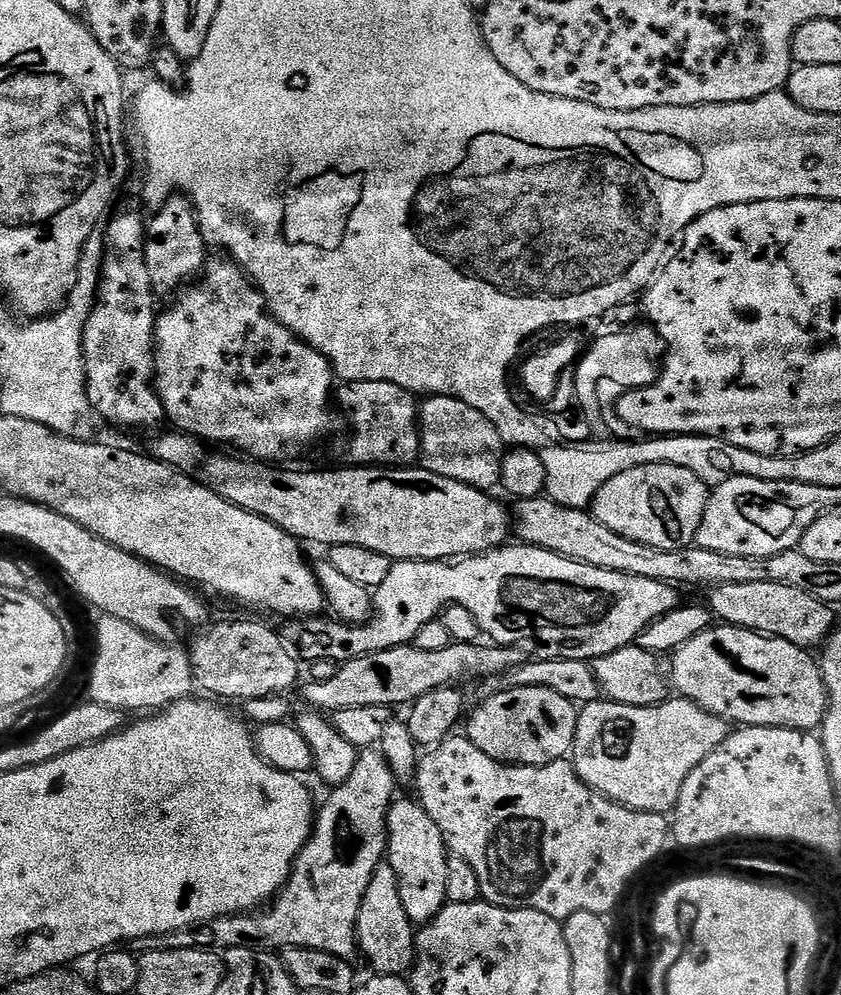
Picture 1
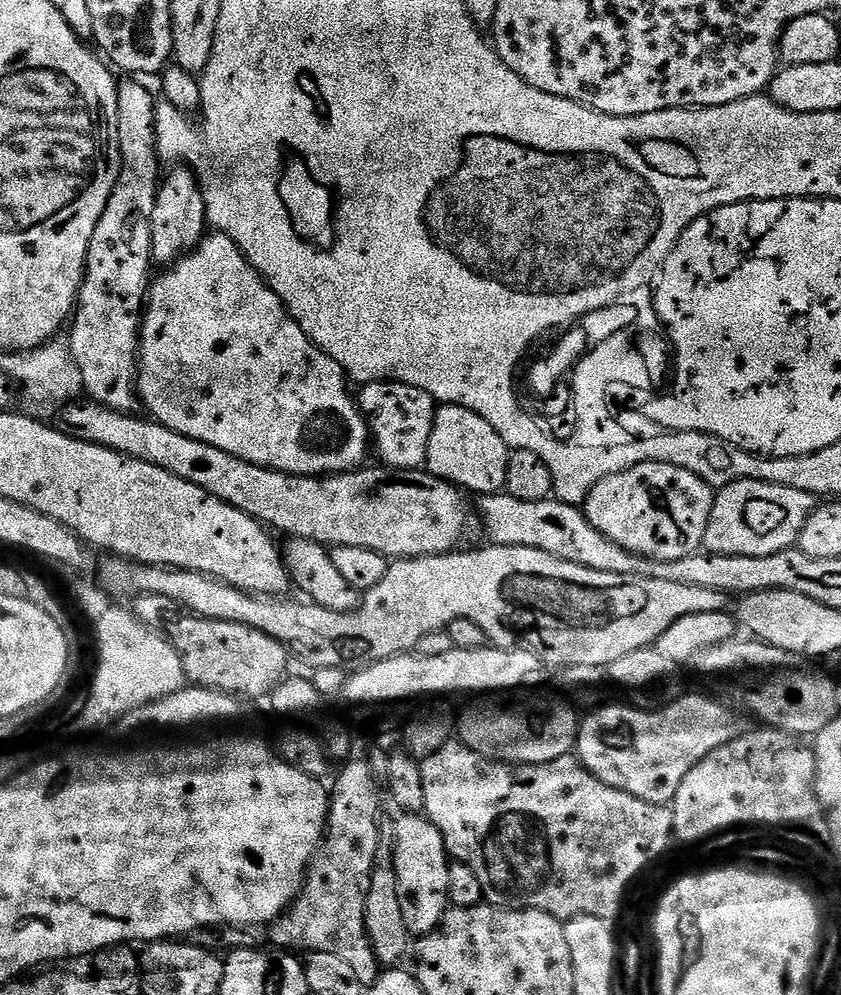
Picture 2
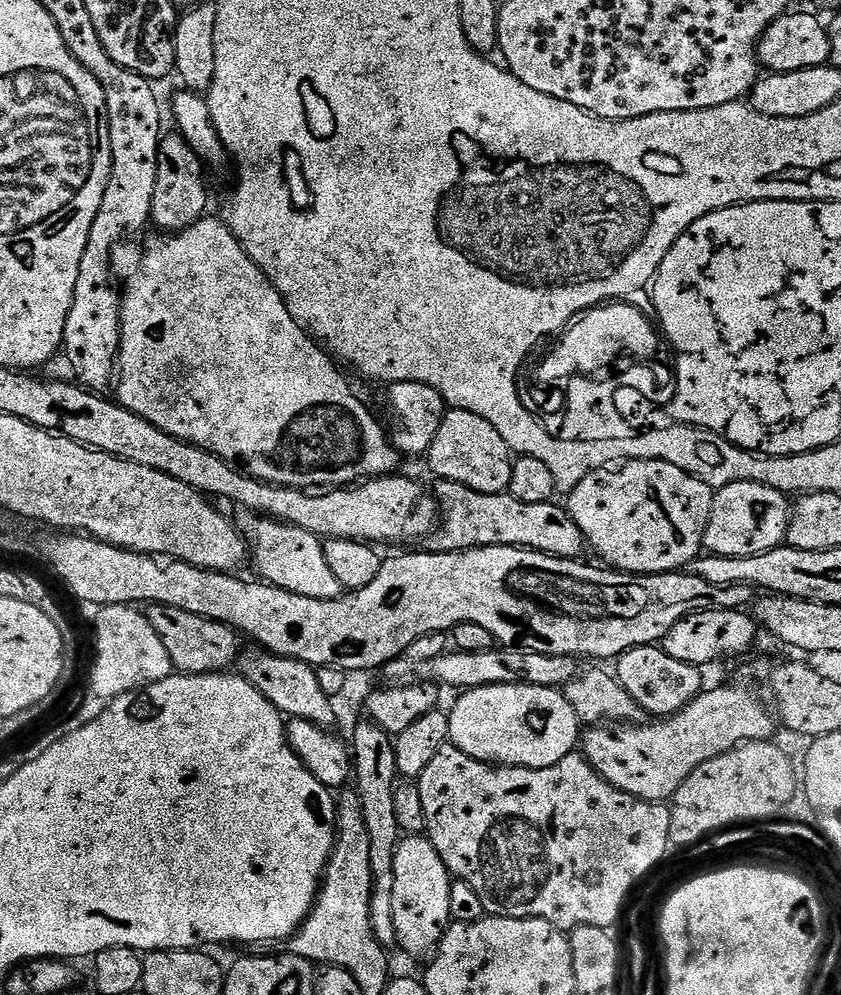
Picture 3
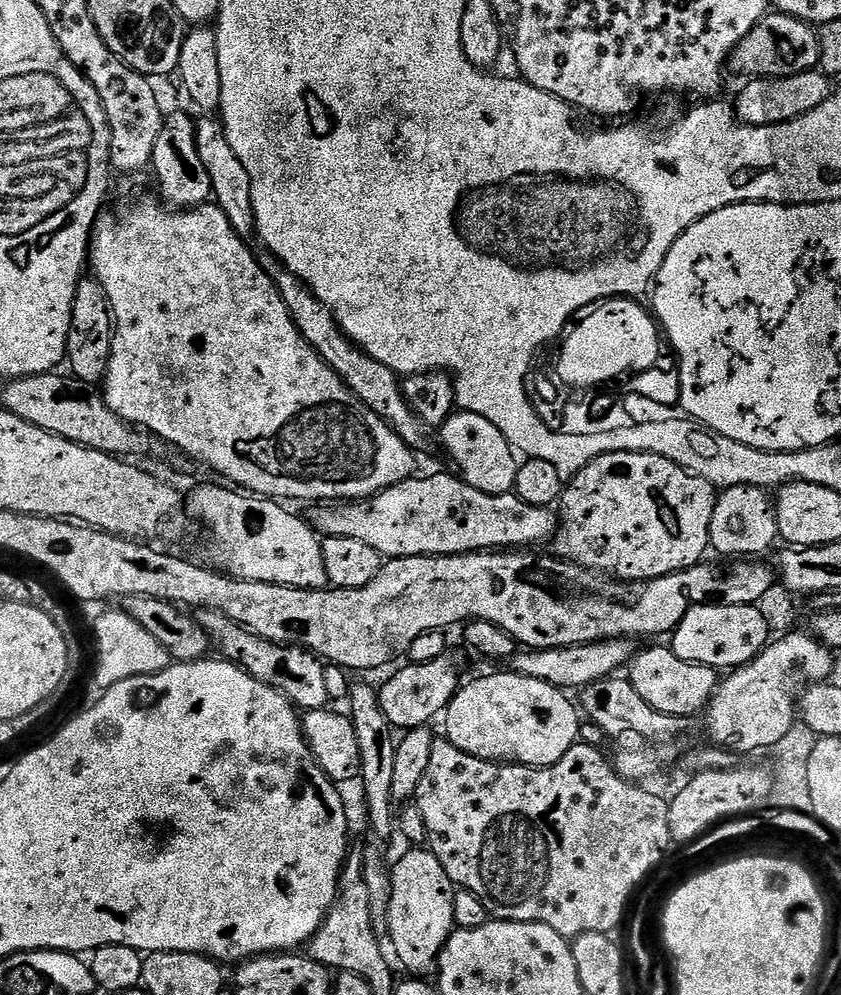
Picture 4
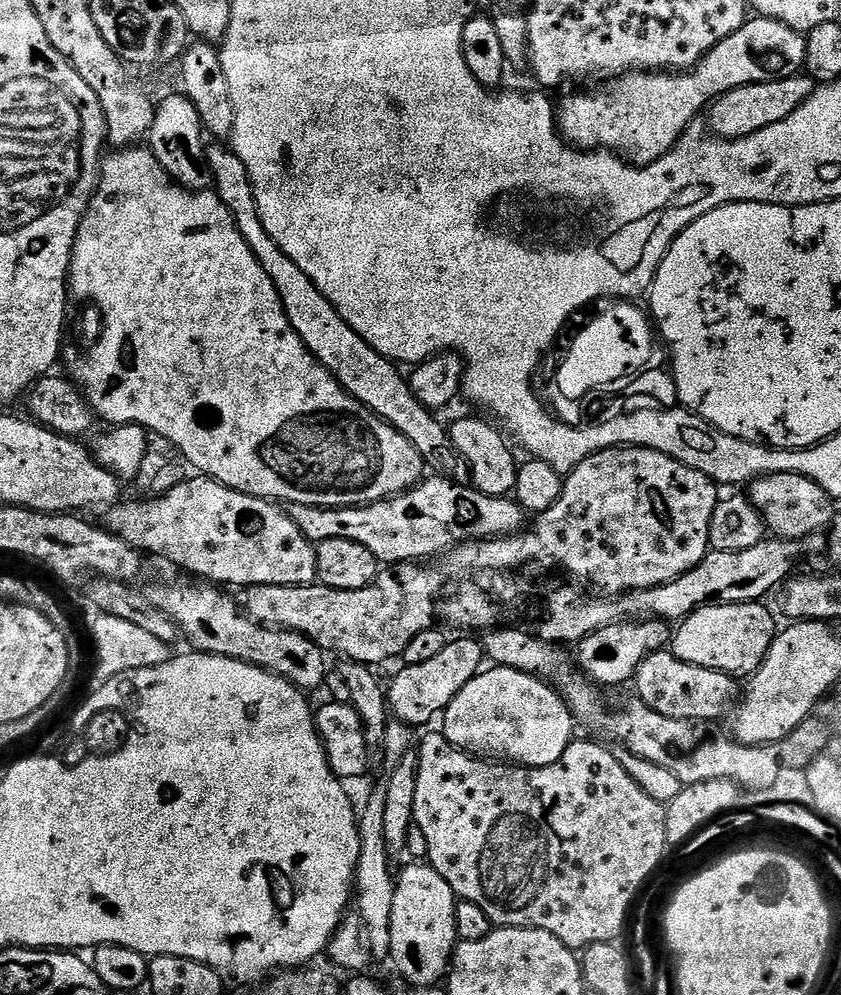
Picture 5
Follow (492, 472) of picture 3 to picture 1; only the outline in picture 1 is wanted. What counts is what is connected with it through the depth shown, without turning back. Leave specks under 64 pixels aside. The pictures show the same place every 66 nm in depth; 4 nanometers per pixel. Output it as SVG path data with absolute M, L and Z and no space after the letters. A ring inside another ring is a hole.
M429 396L419 405L418 423L420 426L420 456L423 467L429 472L438 474L442 478L450 478L454 482L462 482L485 490L492 490L492 487L495 489L499 485L506 445L498 434L498 430L494 430L494 426L486 418L486 414L478 414L474 406L466 406L466 402L453 396Z

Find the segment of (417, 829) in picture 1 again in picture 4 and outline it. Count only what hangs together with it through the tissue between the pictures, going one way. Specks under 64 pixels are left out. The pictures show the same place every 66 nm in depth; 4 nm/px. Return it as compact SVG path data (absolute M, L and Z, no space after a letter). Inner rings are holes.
M416 846L401 858L397 864L391 865L392 893L390 894L390 906L388 907L388 930L387 939L392 939L392 948L400 959L402 967L416 978L424 978L428 971L437 967L440 959L440 951L446 946L446 942L456 928L454 922L454 898L457 894L457 887L452 879L442 870L442 862L427 847Z

